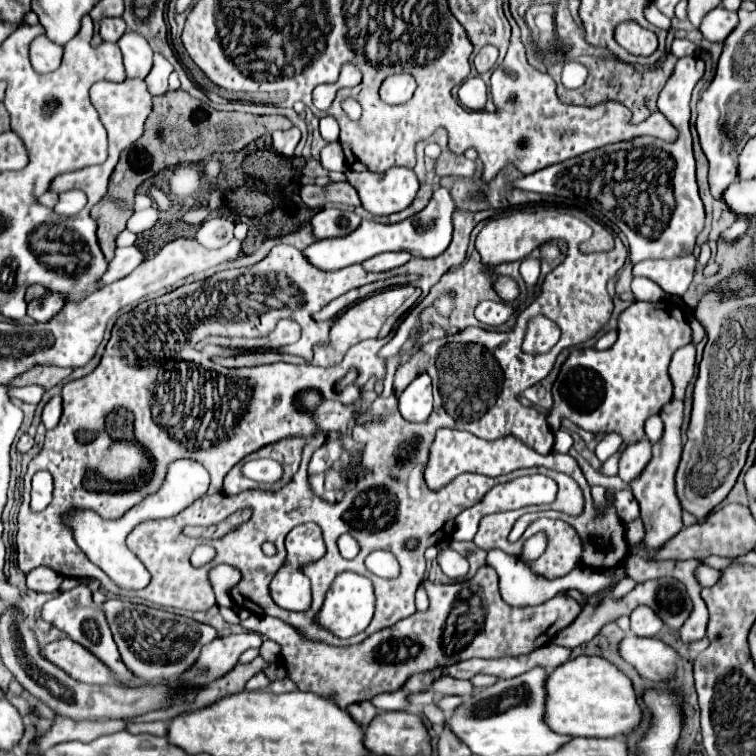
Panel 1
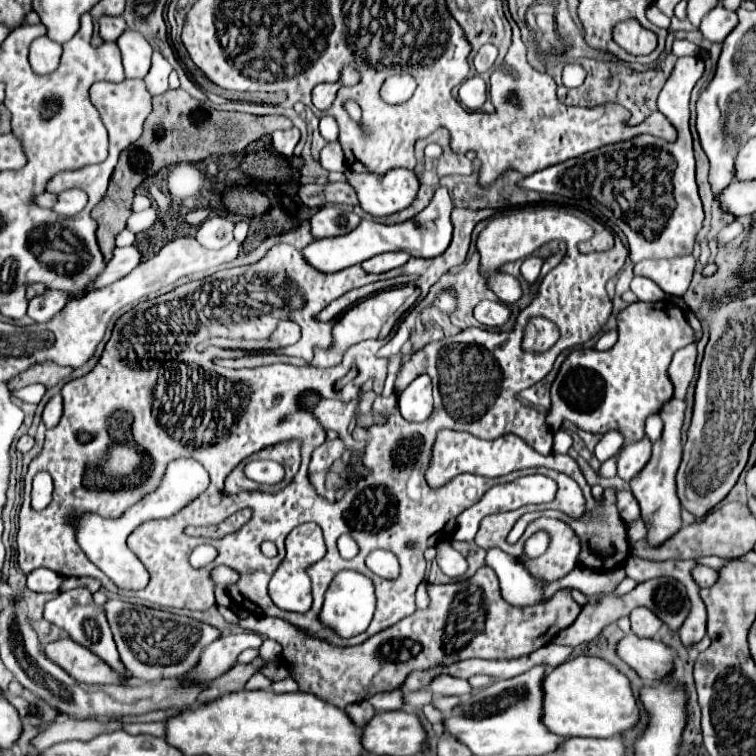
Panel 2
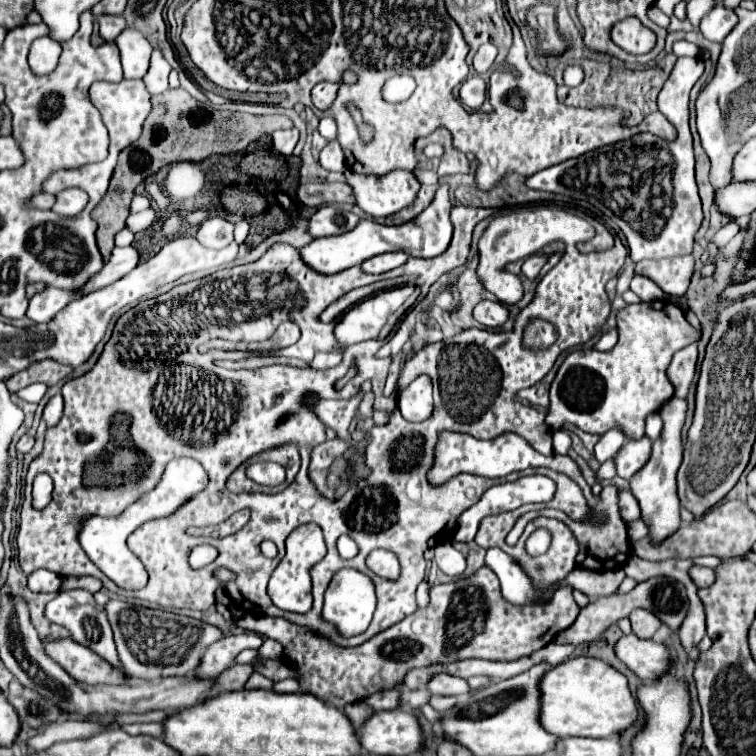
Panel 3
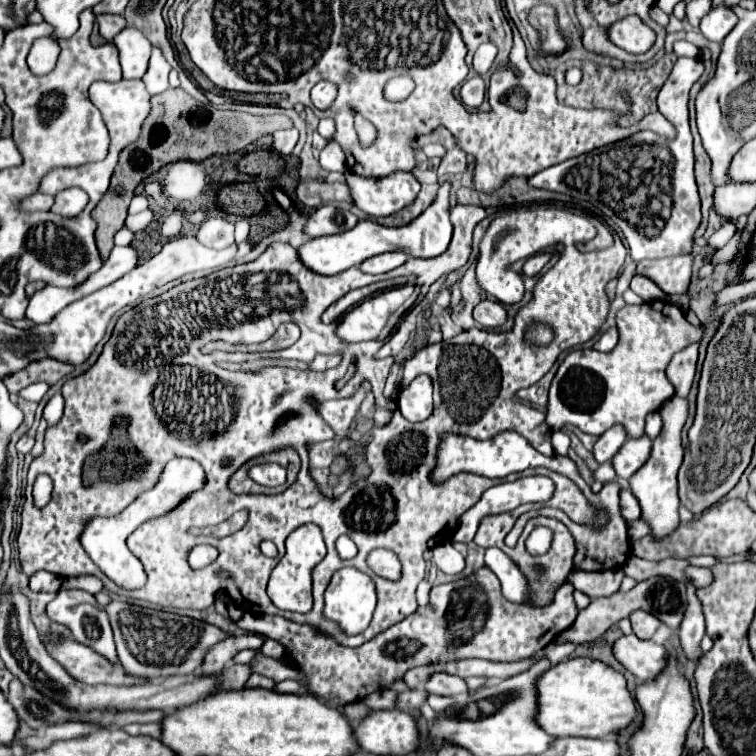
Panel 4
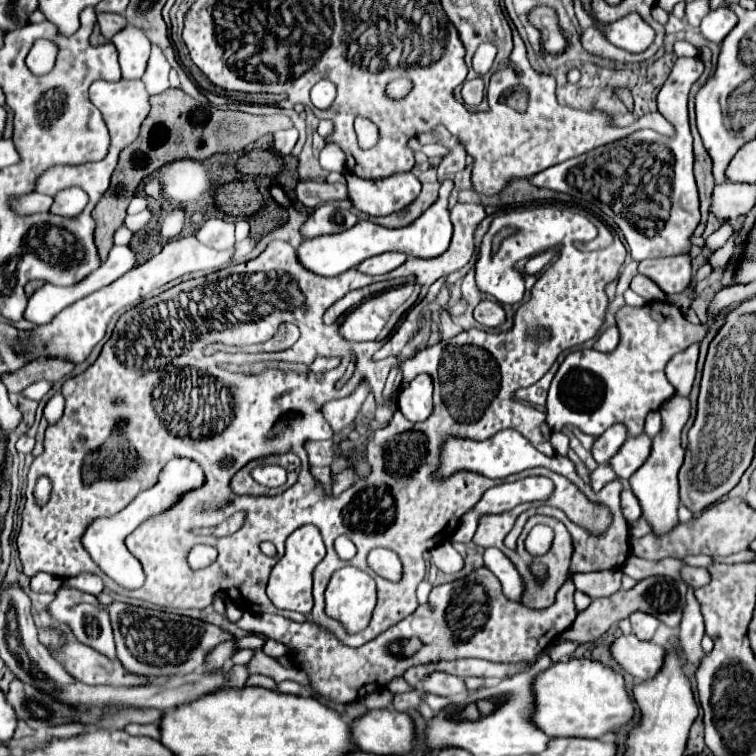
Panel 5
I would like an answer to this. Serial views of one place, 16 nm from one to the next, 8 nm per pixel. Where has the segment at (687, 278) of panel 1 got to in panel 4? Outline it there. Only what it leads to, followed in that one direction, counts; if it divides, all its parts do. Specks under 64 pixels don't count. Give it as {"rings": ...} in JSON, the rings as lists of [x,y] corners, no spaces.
{"rings":[[[672,256],[660,260],[642,260],[638,274],[654,280],[666,294],[682,294],[690,286],[692,256]]]}

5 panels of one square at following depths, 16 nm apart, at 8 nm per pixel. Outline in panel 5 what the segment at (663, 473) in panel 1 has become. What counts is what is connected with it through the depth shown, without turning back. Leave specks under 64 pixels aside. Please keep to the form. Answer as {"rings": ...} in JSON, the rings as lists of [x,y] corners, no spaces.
{"rings":[[[674,394],[660,406],[662,414],[662,430],[654,436],[652,452],[644,466],[638,468],[636,474],[630,478],[630,488],[636,494],[636,498],[642,504],[642,512],[652,524],[654,532],[666,532],[668,528],[674,528],[678,524],[678,470],[684,462],[684,448],[680,444],[680,432],[690,416],[690,398]]]}

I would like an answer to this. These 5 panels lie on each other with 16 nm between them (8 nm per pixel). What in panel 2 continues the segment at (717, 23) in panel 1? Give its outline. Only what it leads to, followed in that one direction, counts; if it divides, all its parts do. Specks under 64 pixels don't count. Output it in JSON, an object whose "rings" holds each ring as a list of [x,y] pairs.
{"rings":[[[718,4],[714,10],[710,10],[700,24],[700,32],[710,42],[722,42],[738,24],[738,16],[732,10],[726,10],[722,4]]]}

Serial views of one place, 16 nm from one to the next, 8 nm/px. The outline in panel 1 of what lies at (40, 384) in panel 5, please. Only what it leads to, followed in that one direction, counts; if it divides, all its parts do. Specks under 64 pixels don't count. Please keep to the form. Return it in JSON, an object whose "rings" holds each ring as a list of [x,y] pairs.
{"rings":[[[38,384],[36,386],[26,386],[26,388],[8,388],[8,390],[10,390],[12,398],[20,398],[20,400],[30,402],[30,404],[38,404],[40,398],[42,398],[42,394],[46,392],[44,386],[40,388]]]}

